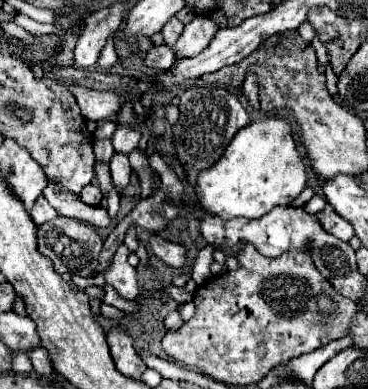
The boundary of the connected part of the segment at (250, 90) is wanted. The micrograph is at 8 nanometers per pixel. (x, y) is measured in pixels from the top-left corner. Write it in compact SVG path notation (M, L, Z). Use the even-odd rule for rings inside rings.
M247 73L245 83L243 83L243 93L249 97L251 105L255 109L259 109L259 101L257 101L257 77L255 77L255 73Z

